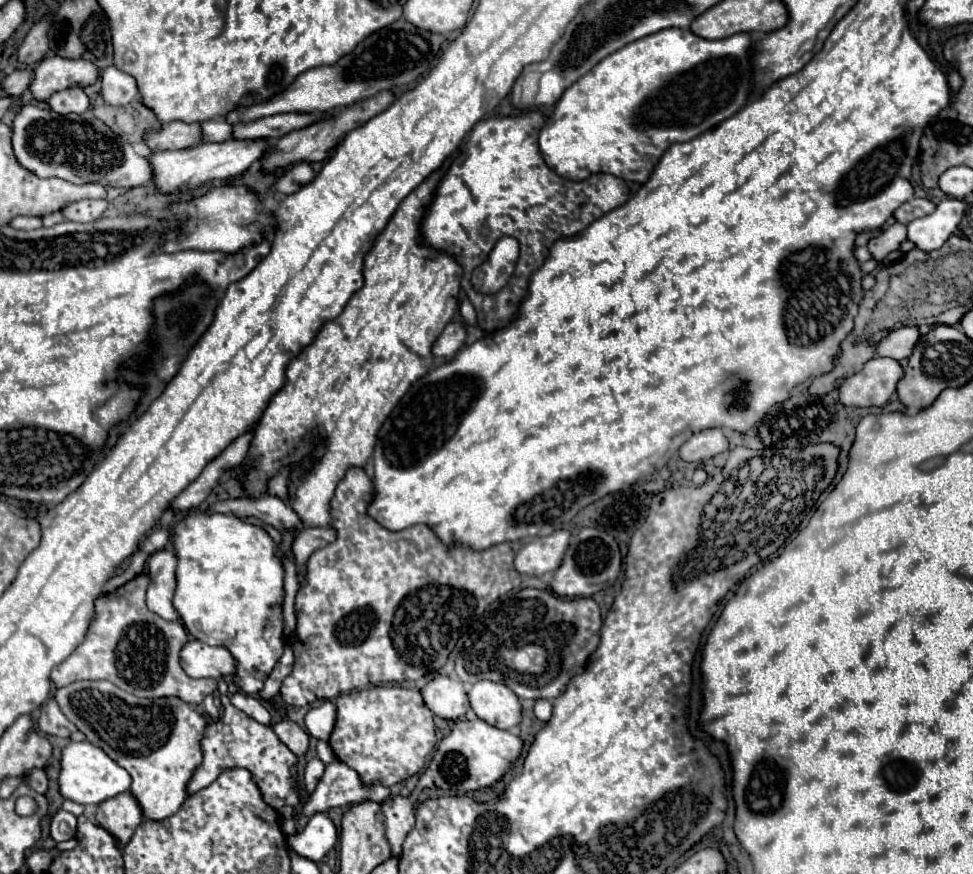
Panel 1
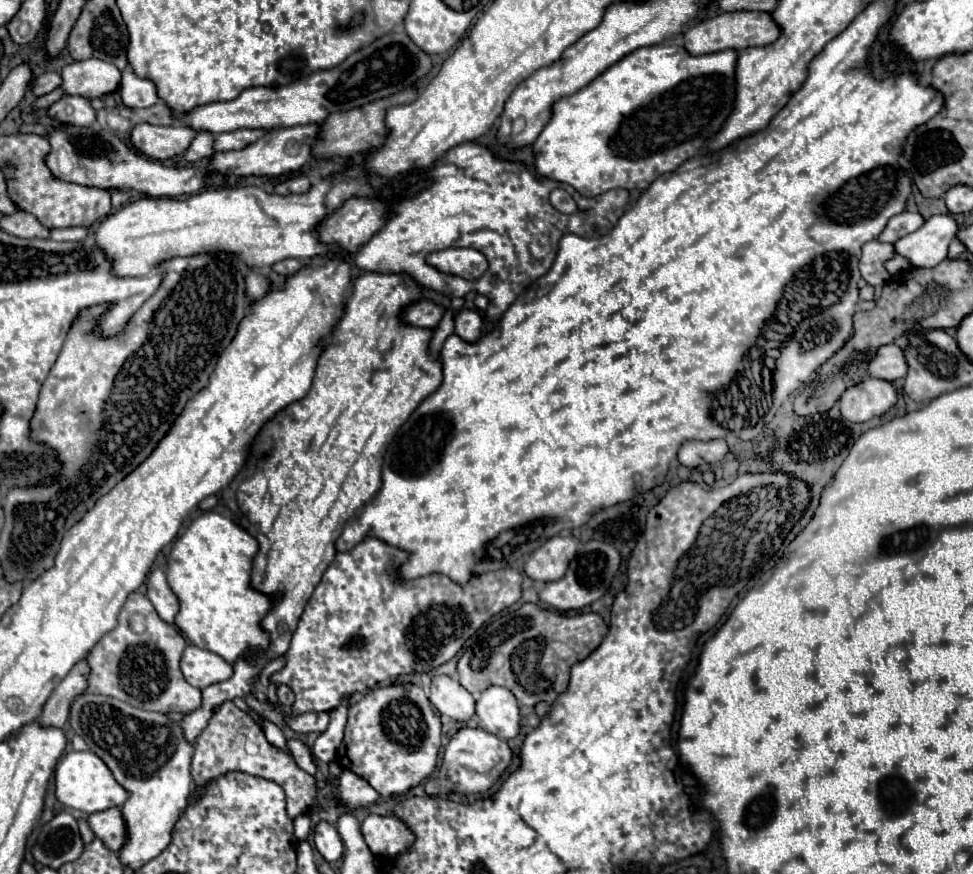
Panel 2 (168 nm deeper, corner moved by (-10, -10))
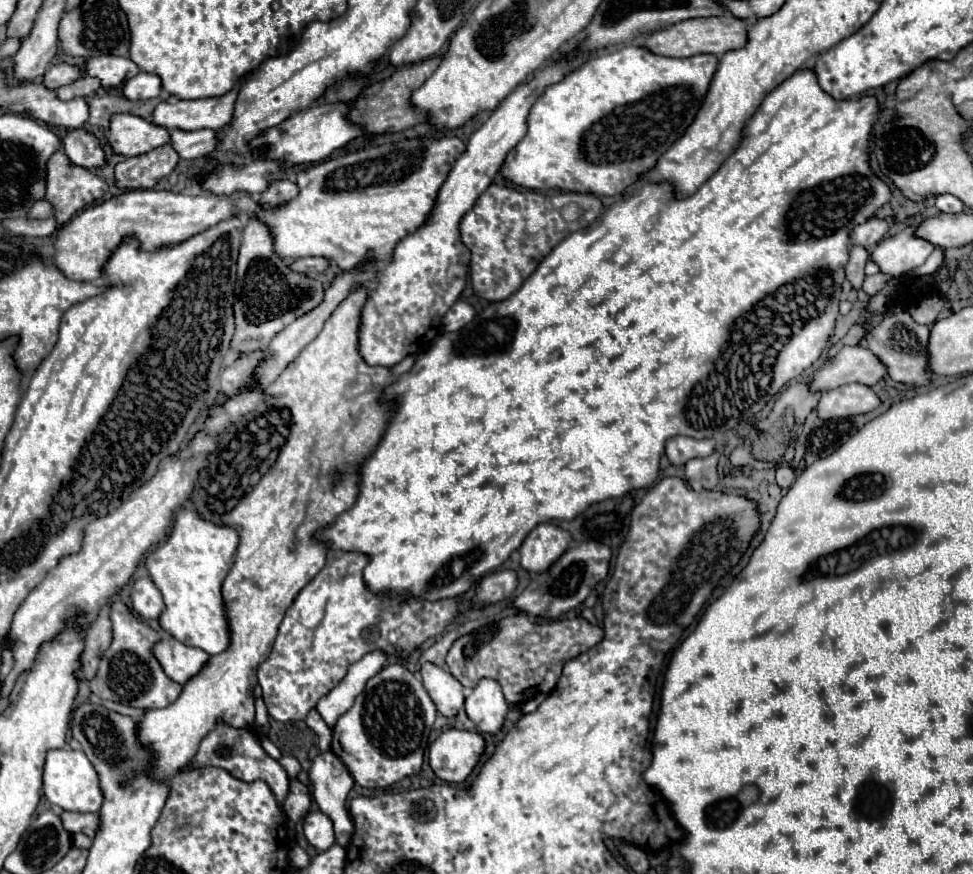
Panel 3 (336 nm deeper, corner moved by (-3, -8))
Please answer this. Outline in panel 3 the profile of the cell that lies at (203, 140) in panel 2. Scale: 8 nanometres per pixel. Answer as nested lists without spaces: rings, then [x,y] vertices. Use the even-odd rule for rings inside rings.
[[[165,144],[141,156],[125,158],[115,166],[115,172],[117,172],[115,184],[121,190],[153,188],[159,180],[171,174],[177,162],[179,162],[179,154],[171,144]]]

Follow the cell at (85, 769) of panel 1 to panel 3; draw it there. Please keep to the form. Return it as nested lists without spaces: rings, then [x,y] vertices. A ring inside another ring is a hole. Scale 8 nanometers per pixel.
[[[59,748],[47,754],[47,762],[43,768],[43,792],[49,802],[73,812],[99,812],[103,802],[103,790],[99,786],[97,770],[83,750]]]

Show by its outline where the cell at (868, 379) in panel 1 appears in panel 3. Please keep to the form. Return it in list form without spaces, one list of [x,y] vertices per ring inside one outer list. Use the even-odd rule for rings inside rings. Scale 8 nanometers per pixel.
[[[845,384],[821,394],[817,412],[821,418],[847,418],[875,410],[881,404],[873,388],[865,384]]]

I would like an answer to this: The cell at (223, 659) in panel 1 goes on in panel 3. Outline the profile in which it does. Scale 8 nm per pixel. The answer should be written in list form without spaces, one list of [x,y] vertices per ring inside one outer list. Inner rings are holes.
[[[171,636],[159,640],[153,648],[153,654],[157,654],[157,660],[161,662],[165,674],[179,684],[185,684],[189,678],[199,674],[205,662],[209,662],[207,652],[203,652],[201,648],[185,646]]]

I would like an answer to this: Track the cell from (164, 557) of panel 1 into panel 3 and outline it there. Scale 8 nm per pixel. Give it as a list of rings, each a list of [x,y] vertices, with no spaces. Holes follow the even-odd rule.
[[[149,576],[135,580],[131,590],[131,600],[133,600],[131,604],[133,612],[137,612],[143,620],[155,620],[165,610],[163,596]]]

